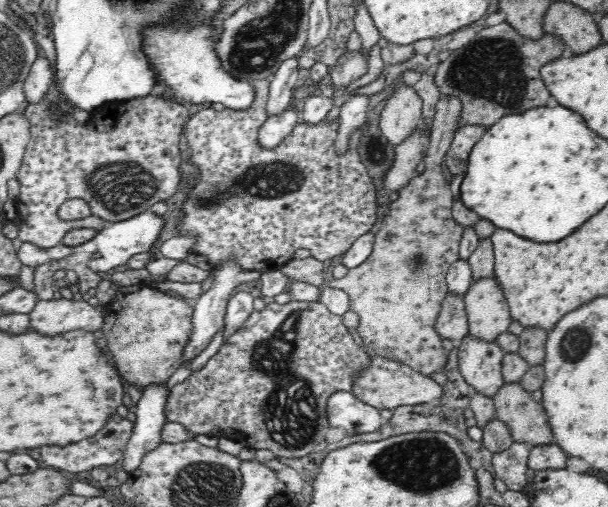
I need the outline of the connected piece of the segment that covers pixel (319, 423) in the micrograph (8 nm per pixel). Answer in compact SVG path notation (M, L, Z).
M292 300L285 305L267 301L262 311L251 313L246 324L228 337L203 369L171 389L165 418L183 425L191 435L209 433L235 439L245 447L269 449L277 458L305 457L325 441L330 428L326 410L329 396L351 390L351 373L369 361L368 354L355 342L353 332L342 322L341 315L331 313L320 301Z

